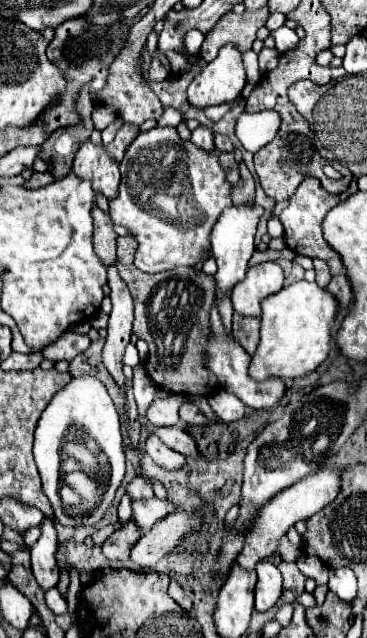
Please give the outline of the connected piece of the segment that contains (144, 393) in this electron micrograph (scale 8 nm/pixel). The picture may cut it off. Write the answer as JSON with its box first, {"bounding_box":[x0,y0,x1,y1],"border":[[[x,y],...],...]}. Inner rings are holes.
{"bounding_box":[132,366,156,442],"border":[[[143,366],[133,369],[132,390],[138,408],[138,420],[141,423],[140,442],[149,437],[147,432],[148,420],[146,410],[155,398],[156,384],[151,380]]]}

